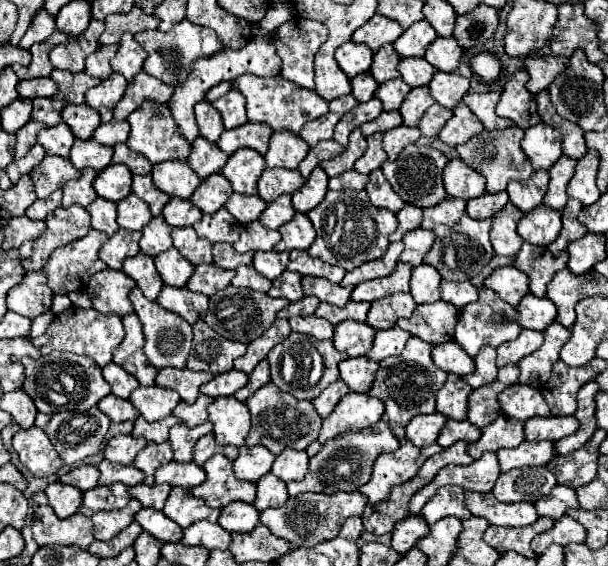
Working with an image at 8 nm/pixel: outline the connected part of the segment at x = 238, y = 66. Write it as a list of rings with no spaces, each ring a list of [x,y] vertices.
[[[251,39],[241,49],[227,49],[225,47],[223,51],[215,53],[213,57],[197,59],[193,63],[193,71],[189,73],[187,81],[177,85],[177,89],[169,101],[169,109],[171,109],[171,115],[175,117],[175,123],[177,123],[181,137],[187,139],[189,143],[193,143],[197,139],[199,131],[197,131],[197,123],[195,123],[195,115],[193,115],[193,105],[203,101],[205,93],[211,87],[215,87],[223,81],[233,81],[235,77],[239,77],[243,73],[251,73],[251,75],[259,75],[259,77],[275,77],[275,75],[279,75],[279,71],[281,71],[281,59],[279,59],[271,39]]]

